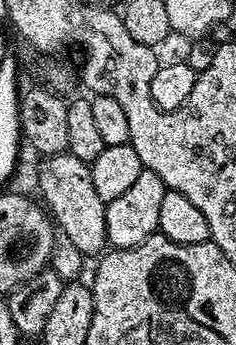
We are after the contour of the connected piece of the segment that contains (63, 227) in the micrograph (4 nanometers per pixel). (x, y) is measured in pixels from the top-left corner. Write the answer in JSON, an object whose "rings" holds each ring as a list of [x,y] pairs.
{"rings":[[[69,151],[57,153],[51,157],[42,157],[39,163],[39,185],[37,192],[44,202],[55,226],[60,230],[61,236],[72,239],[76,251],[83,255],[98,255],[107,248],[106,232],[106,203],[100,199],[96,187],[92,184],[89,164]]]}

